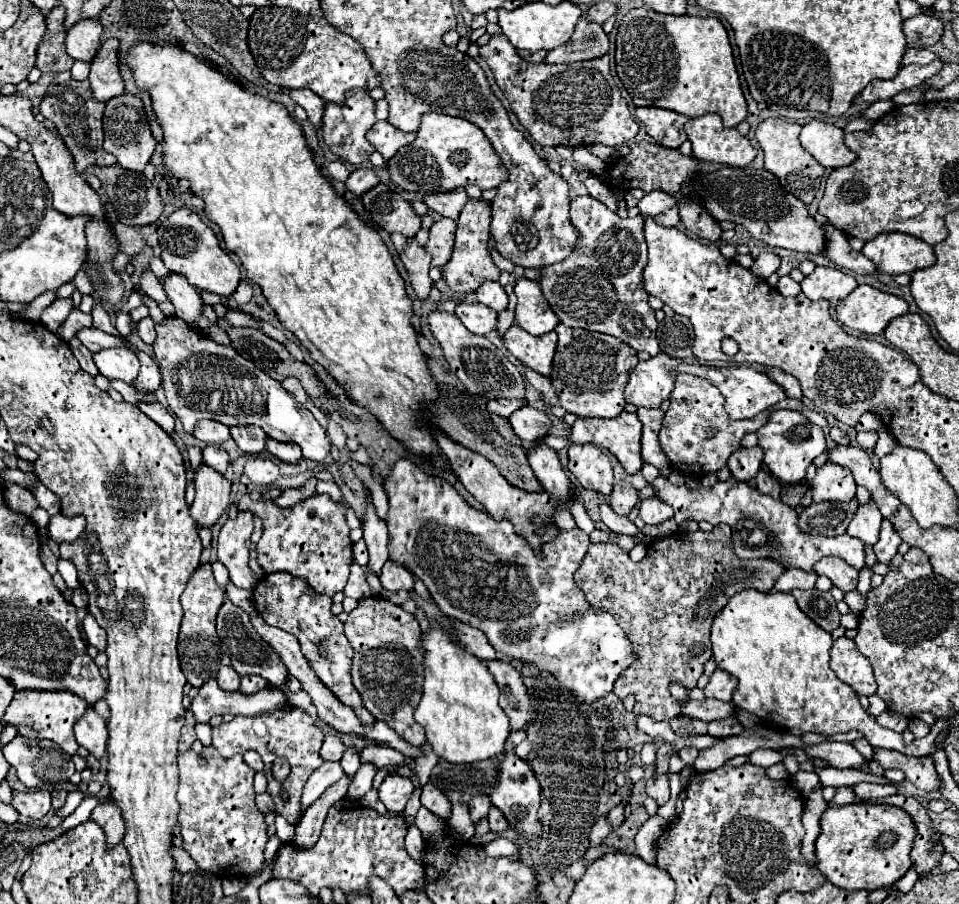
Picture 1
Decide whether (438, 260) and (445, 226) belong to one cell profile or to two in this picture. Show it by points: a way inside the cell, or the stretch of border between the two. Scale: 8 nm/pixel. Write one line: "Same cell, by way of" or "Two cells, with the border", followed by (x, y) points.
Same cell, by way of (442, 257)

